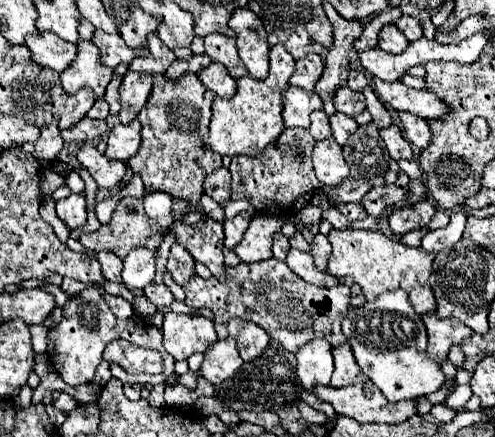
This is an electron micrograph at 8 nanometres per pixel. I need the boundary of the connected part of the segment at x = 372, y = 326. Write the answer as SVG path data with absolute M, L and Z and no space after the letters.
M393 290L379 296L375 302L365 302L359 308L349 308L343 320L343 334L351 344L357 364L363 374L383 392L389 402L411 400L435 392L445 382L441 366L427 356L427 330L421 316L413 310L407 292Z

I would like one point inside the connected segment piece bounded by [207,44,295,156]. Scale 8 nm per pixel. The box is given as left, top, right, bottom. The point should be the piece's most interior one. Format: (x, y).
(245, 124)

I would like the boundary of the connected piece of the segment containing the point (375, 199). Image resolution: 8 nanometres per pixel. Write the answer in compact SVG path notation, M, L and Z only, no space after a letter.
M399 176L399 180L395 184L385 184L385 186L373 186L363 198L361 204L365 206L369 216L379 216L383 214L383 210L399 200L407 200L409 196L409 178L407 176Z

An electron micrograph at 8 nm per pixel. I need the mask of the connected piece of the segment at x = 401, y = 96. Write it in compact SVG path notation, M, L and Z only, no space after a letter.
M373 78L373 84L379 100L389 104L393 110L413 112L425 120L443 116L447 112L447 106L427 90L415 90L403 82L383 82L379 78Z

